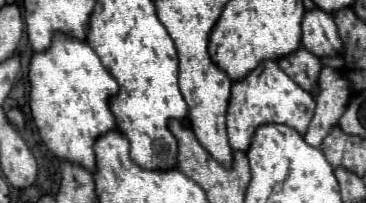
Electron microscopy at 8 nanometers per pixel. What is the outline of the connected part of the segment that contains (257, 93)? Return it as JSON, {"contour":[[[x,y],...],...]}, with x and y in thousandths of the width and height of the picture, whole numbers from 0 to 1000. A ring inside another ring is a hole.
{"contour":[[[710,300],[710,320],[694,350],[683,350],[661,399],[634,409],[634,458],[617,557],[623,695],[634,734],[672,744],[694,665],[694,635],[721,606],[776,606],[809,635],[814,655],[831,655],[858,567],[858,537],[863,537],[858,478],[842,448],[831,448],[820,419],[809,419],[776,350],[765,350],[754,300]],[[727,320],[738,320],[738,369],[721,369]]]}

